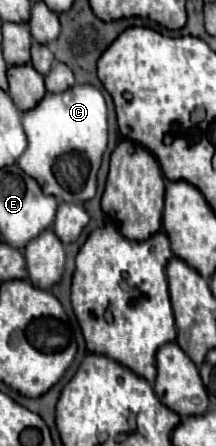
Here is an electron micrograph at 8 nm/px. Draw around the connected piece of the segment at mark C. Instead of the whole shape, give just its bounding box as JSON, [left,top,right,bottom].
[17,84,107,202]

